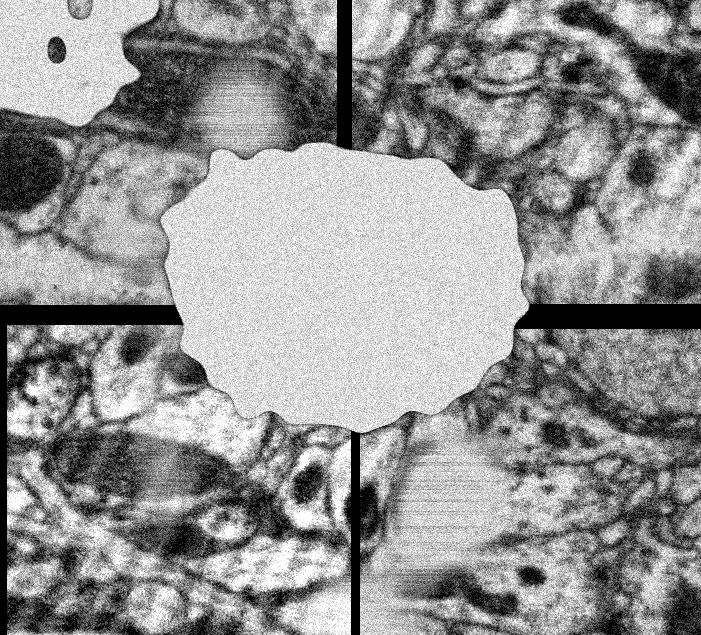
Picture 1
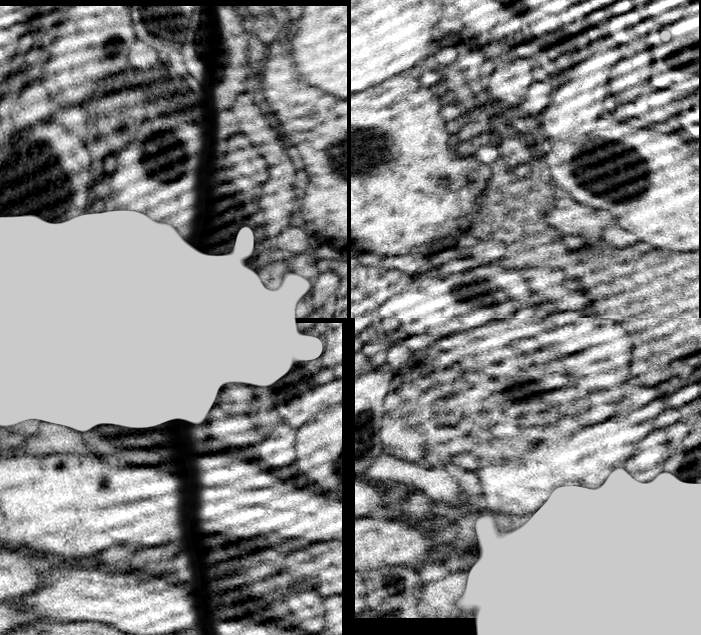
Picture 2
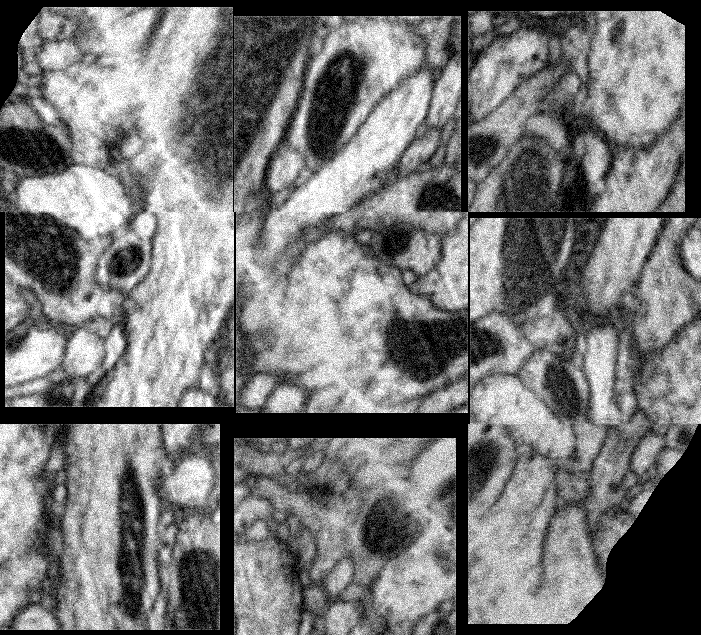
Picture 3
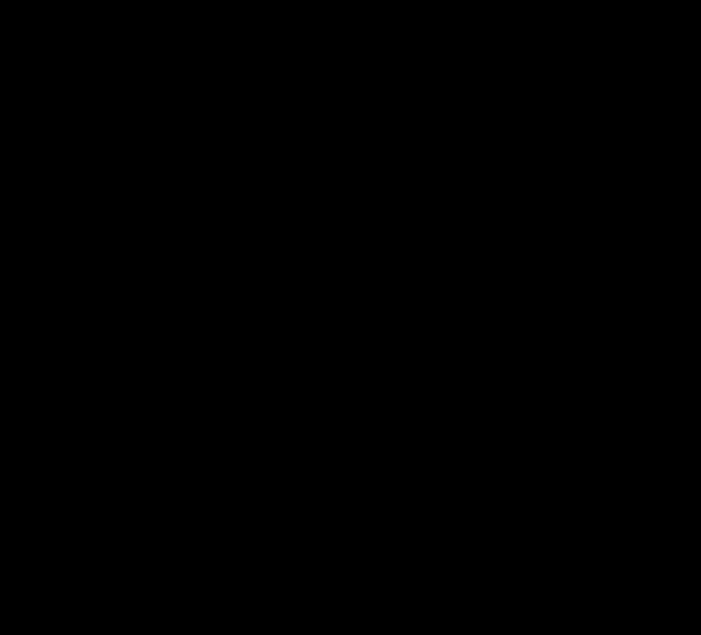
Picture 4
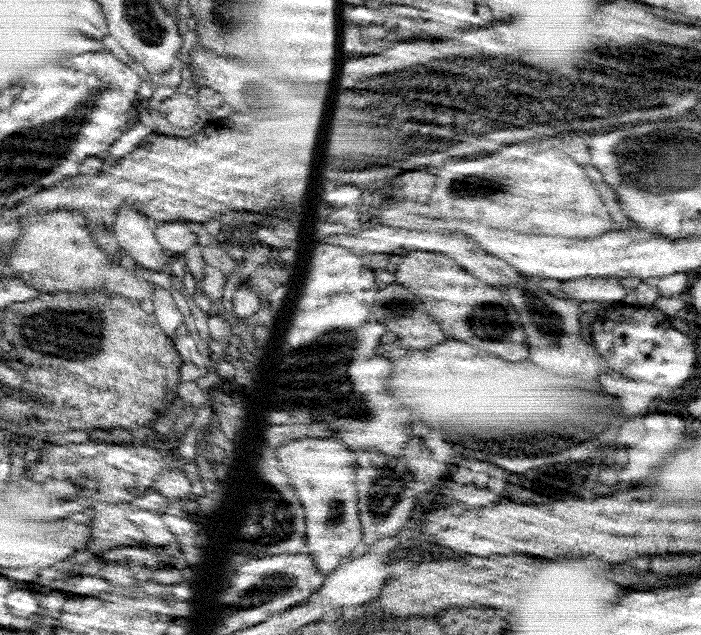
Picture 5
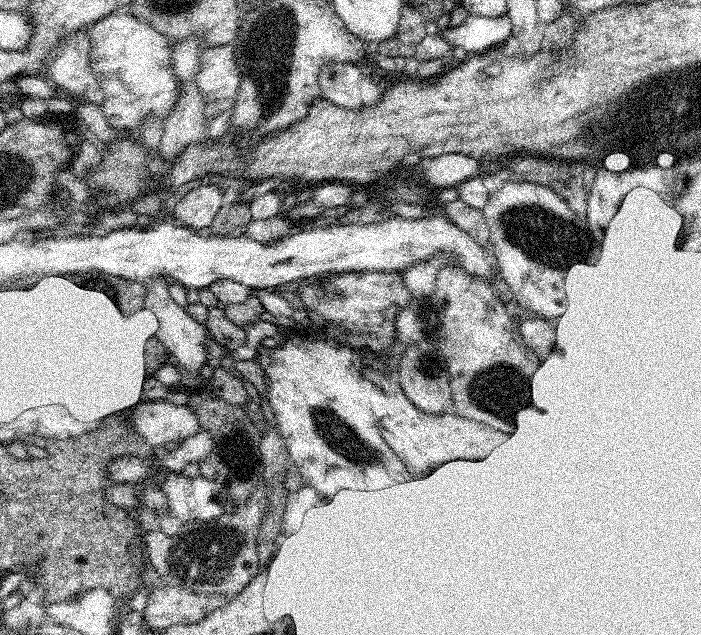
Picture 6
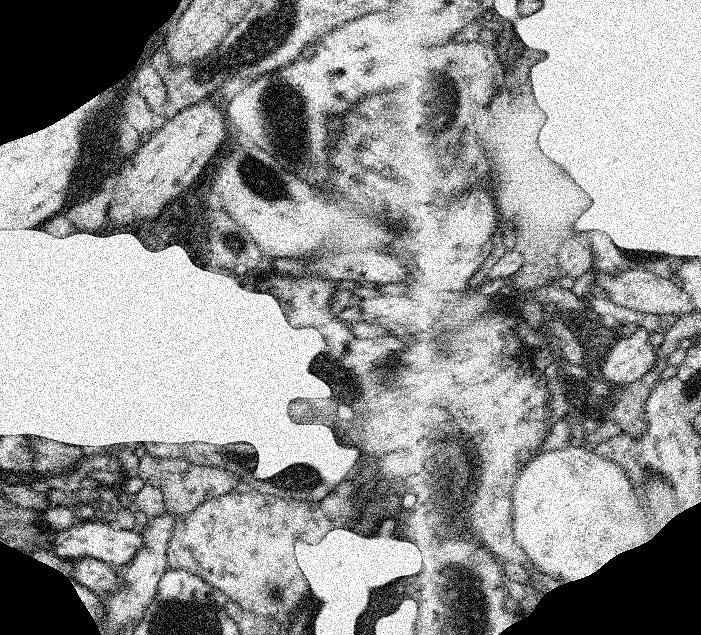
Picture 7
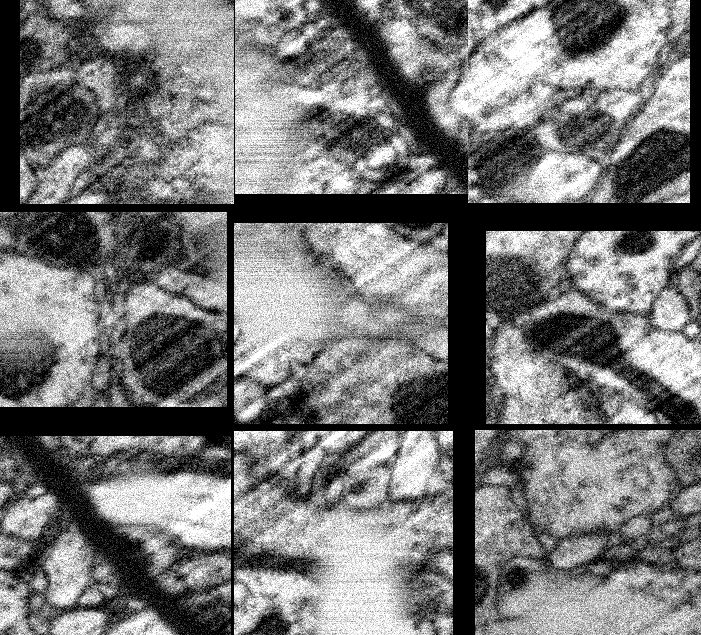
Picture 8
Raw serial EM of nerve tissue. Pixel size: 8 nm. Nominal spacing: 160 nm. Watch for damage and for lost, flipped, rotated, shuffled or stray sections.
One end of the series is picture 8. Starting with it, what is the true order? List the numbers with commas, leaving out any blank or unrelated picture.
8, 6, 3, 5, 1, 7, 2

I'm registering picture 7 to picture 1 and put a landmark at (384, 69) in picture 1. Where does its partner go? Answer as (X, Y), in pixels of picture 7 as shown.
(551, 444)

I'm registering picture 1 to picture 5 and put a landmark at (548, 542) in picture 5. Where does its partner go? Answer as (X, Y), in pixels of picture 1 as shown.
(163, 587)

